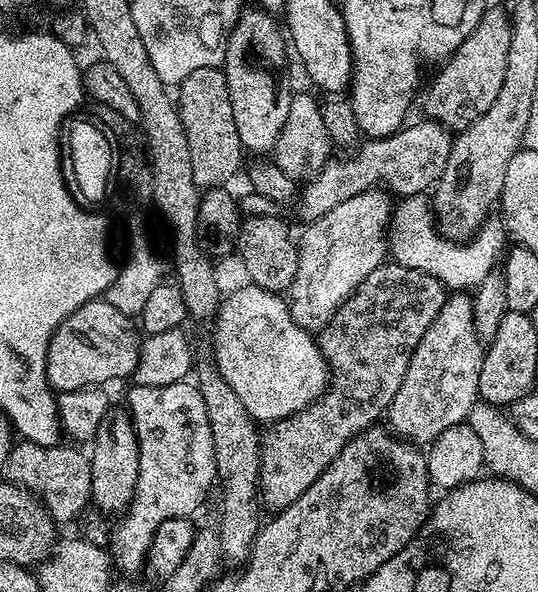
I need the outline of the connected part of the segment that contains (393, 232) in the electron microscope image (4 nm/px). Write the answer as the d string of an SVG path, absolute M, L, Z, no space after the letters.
M423 194L414 195L412 198L401 198L393 206L390 222L386 228L386 238L390 248L391 258L404 267L418 269L422 273L434 277L449 292L471 292L479 283L486 281L486 277L491 271L497 270L498 260L506 251L506 246L504 247L506 232L499 222L492 222L485 221L471 239L459 243L451 239L445 239L436 230L433 216L430 214L429 204L426 202Z

